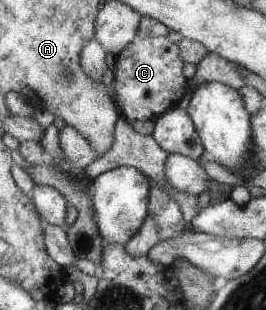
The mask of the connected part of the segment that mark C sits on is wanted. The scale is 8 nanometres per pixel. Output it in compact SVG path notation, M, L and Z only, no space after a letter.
M138 34L116 57L114 66L115 104L122 116L131 123L134 120L156 120L176 107L190 88L189 79L182 72L184 61L180 48L166 37L143 37Z

